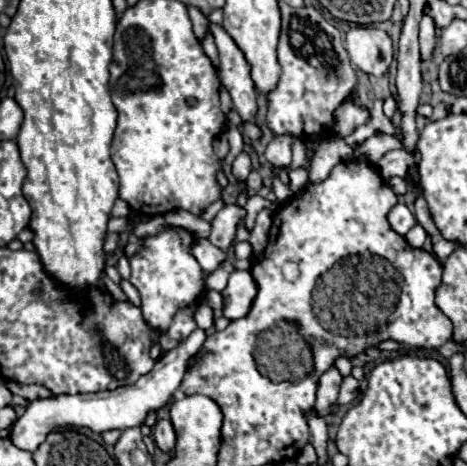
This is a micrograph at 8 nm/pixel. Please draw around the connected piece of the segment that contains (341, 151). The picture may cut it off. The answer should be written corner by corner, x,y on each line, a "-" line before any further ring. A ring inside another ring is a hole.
325,137
315,151
315,157
309,167
309,183
321,183
329,177
331,169
341,163
353,159
353,149
339,137

